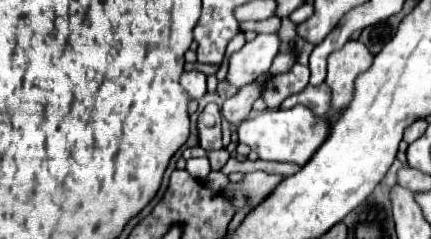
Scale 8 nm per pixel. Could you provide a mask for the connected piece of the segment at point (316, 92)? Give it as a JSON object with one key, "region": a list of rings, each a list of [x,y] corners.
{"region":[[[308,84],[302,92],[286,98],[280,108],[292,108],[296,104],[304,104],[316,116],[322,116],[324,118],[324,116],[330,114],[330,96],[332,96],[332,92],[330,92],[330,86],[328,84],[320,84],[320,86],[310,86]]]}

